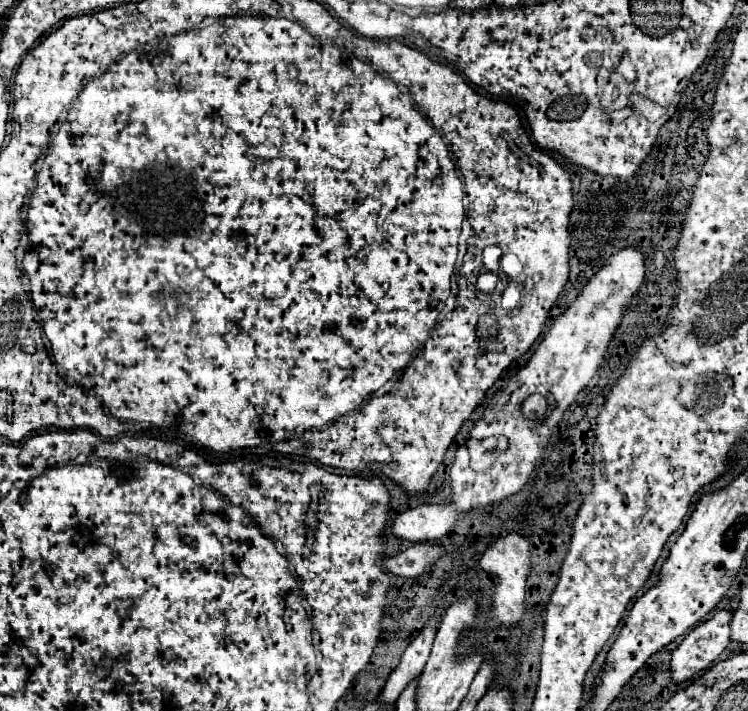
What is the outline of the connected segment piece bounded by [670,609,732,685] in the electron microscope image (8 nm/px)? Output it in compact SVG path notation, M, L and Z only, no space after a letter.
M720 609L712 619L708 619L706 623L700 623L698 627L694 627L684 637L684 641L672 651L672 661L670 661L672 677L670 679L672 679L674 685L682 685L682 683L690 681L700 671L706 671L722 655L722 651L730 643L730 619L732 619L732 613L726 611L726 609Z

